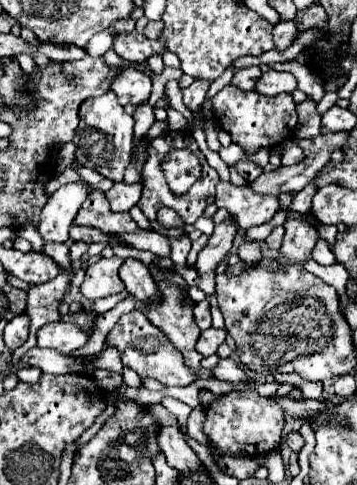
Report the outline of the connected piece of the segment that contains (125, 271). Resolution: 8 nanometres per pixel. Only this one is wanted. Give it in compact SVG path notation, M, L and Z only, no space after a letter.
M126 259L120 269L120 279L126 285L128 295L132 295L138 303L152 305L158 301L158 285L150 275L148 267L138 259Z

